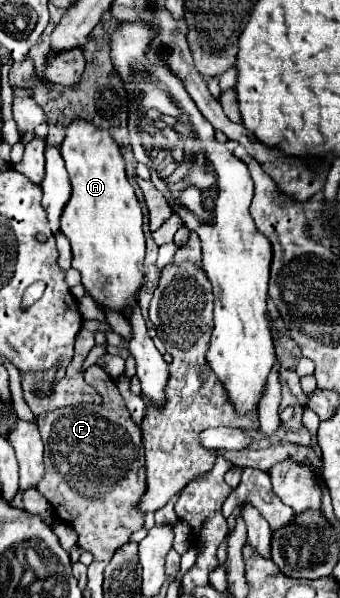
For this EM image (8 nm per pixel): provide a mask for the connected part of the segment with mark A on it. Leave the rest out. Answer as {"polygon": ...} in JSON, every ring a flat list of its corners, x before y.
{"polygon":[[77,117,65,127,61,153,55,145,47,145,45,159,47,173,41,183,41,203,47,209,51,231,59,231,61,215,61,231,71,241,73,267,81,273,83,287,103,307,123,311,135,303,135,295,143,283,145,237,141,205,137,201,135,189,125,175,125,159,121,155,121,147,115,143,107,129,101,129,87,119]]}

